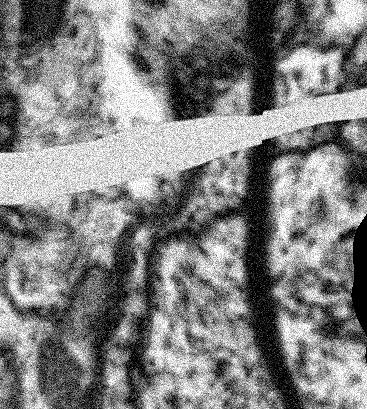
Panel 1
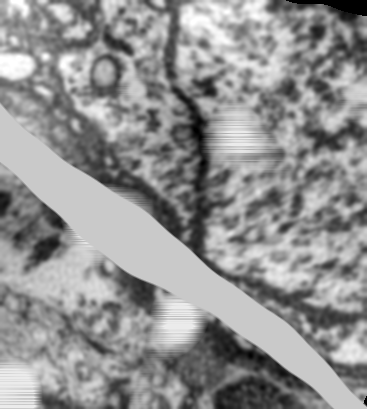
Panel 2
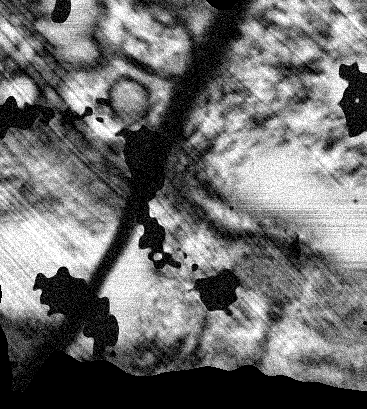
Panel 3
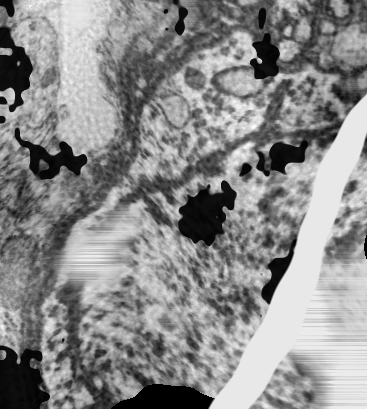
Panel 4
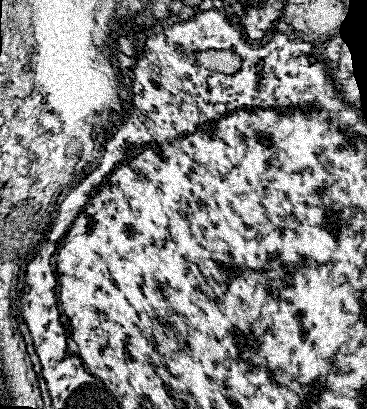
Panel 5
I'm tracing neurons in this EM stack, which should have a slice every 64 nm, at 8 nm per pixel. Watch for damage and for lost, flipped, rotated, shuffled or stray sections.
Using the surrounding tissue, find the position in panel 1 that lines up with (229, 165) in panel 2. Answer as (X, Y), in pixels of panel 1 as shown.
(231, 240)

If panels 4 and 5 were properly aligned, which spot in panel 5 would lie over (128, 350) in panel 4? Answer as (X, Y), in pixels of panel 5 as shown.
(115, 324)

